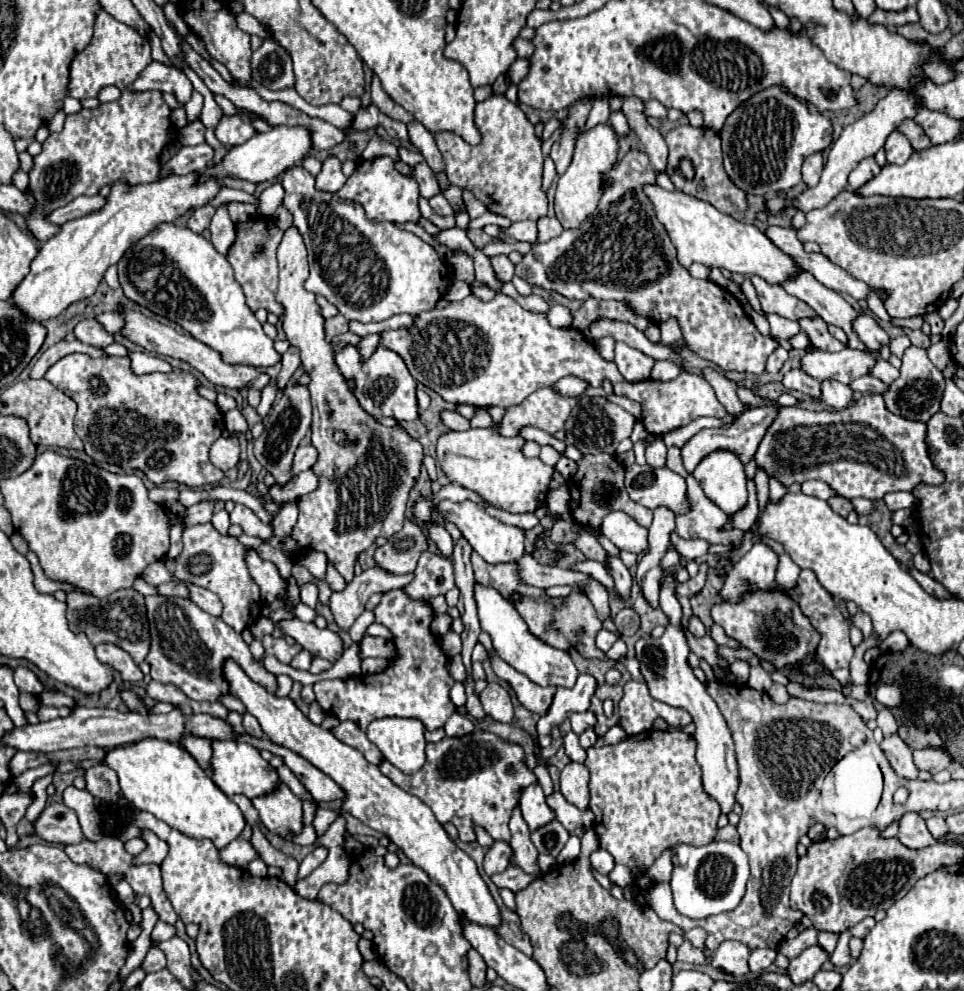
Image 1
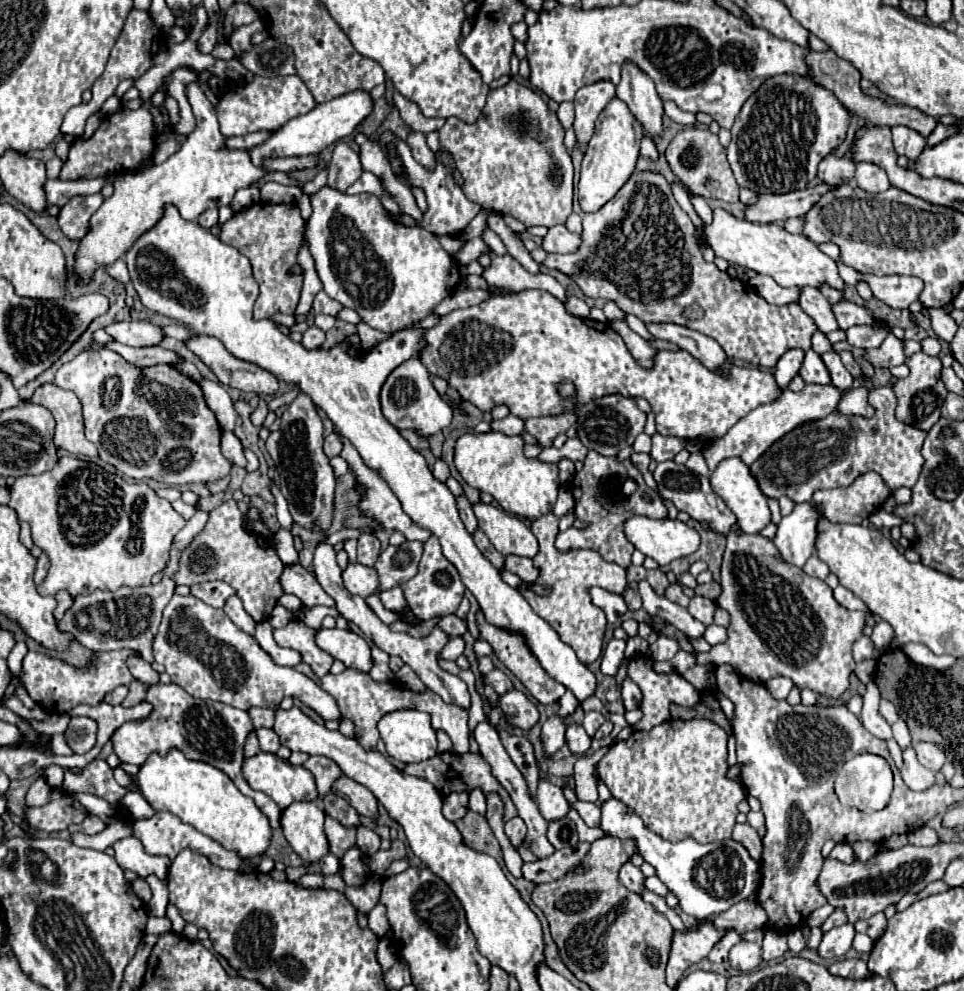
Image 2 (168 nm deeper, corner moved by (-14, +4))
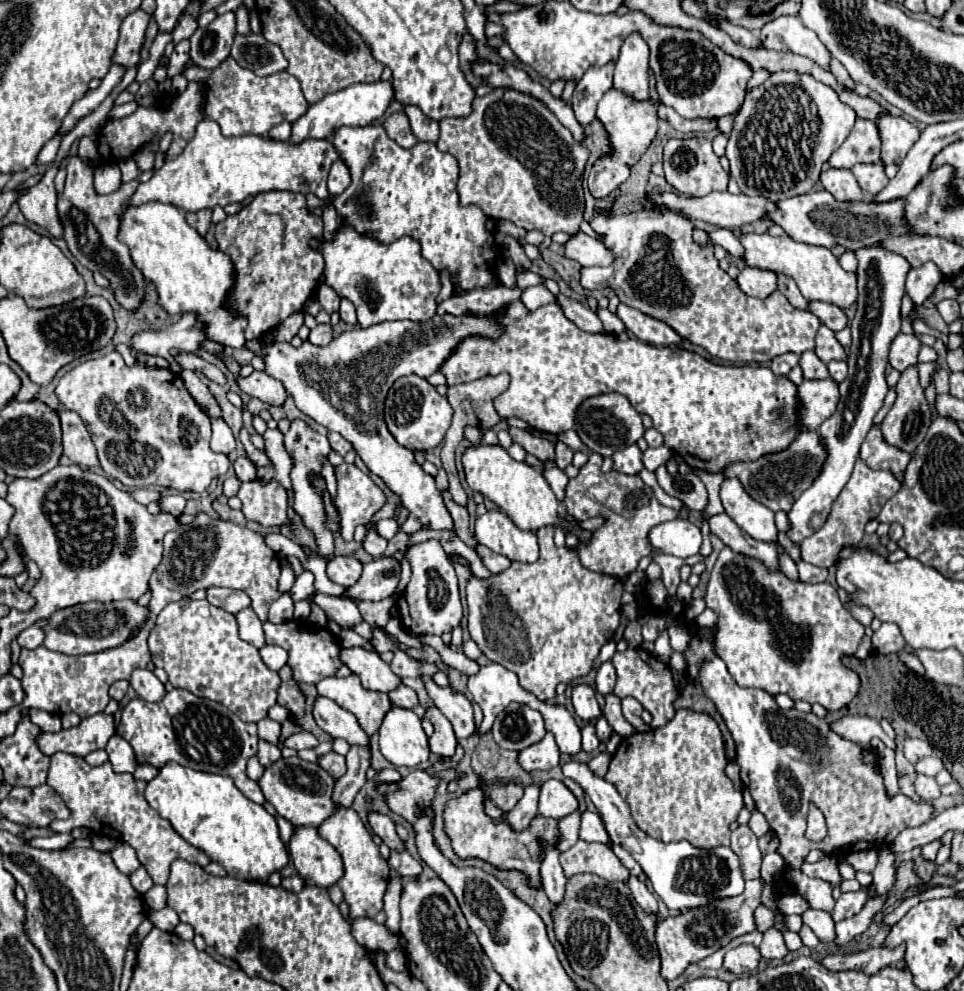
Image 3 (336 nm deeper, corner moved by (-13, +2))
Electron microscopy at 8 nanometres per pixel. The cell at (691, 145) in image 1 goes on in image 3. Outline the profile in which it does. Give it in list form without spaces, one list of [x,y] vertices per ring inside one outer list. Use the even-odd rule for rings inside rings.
[[[705,137],[669,139],[663,149],[663,169],[667,183],[671,183],[683,195],[703,197],[711,191],[727,191],[727,173],[723,171],[719,157],[713,153],[711,141]]]

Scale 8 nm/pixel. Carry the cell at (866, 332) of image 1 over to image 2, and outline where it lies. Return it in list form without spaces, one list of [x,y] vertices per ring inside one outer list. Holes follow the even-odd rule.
[[[840,301],[832,307],[840,329],[848,329],[852,325],[878,325],[880,319],[866,307],[860,307],[850,301]]]

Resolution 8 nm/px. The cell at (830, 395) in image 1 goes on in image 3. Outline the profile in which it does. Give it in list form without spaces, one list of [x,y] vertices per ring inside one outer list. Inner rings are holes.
[[[829,361],[827,367],[829,367],[829,373],[831,373],[833,381],[841,383],[845,379],[845,375],[847,375],[847,363],[845,361]]]

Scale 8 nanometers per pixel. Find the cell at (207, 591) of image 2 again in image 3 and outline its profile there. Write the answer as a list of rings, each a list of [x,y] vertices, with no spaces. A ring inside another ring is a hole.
[[[211,587],[207,589],[207,601],[215,607],[221,607],[227,613],[237,615],[241,609],[251,605],[251,599],[245,591],[237,589],[223,589],[223,587]]]

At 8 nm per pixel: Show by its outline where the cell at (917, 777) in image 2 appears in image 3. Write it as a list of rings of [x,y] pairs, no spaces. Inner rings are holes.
[[[917,775],[917,779],[915,779],[915,791],[927,803],[931,803],[931,801],[935,801],[935,799],[941,797],[941,791],[939,791],[939,785],[937,785],[935,777],[927,777],[927,775]]]

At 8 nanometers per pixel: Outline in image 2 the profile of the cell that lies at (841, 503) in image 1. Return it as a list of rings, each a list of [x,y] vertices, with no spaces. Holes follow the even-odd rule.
[[[876,473],[860,475],[850,487],[820,489],[812,501],[822,505],[824,515],[832,523],[862,523],[870,513],[878,511],[890,495],[882,477]]]

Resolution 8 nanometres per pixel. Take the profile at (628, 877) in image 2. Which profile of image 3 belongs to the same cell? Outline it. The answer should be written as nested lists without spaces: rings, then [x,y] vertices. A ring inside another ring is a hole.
[[[631,877],[629,883],[627,883],[627,887],[631,889],[633,899],[637,901],[637,905],[639,905],[645,913],[649,913],[649,915],[657,915],[657,913],[659,913],[659,911],[657,911],[657,899],[653,897],[653,893],[647,891],[645,883],[641,883],[637,877]]]

